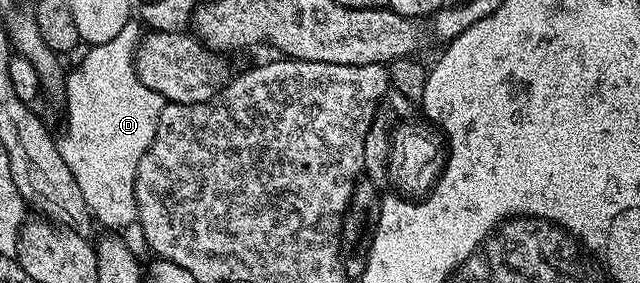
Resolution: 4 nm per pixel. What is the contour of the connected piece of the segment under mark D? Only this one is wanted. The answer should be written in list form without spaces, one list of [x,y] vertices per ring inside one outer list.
[[[129,20],[122,32],[114,40],[109,40],[101,46],[93,46],[88,50],[89,54],[77,64],[73,70],[69,69],[66,74],[66,81],[62,91],[62,99],[64,98],[64,135],[59,135],[58,145],[60,147],[60,155],[62,160],[66,160],[66,168],[70,168],[70,172],[74,172],[74,180],[78,180],[78,188],[82,188],[84,199],[88,205],[89,211],[97,223],[100,222],[104,226],[109,226],[109,231],[116,232],[119,226],[128,226],[137,221],[136,217],[136,193],[134,192],[134,184],[136,183],[136,169],[138,168],[138,160],[142,160],[142,156],[146,152],[146,148],[150,148],[150,144],[154,140],[154,132],[158,128],[158,116],[162,116],[162,108],[166,105],[164,98],[158,92],[154,92],[150,88],[146,88],[146,84],[142,84],[142,80],[138,80],[138,72],[136,71],[136,46],[140,43],[142,37],[142,26],[139,21]]]

